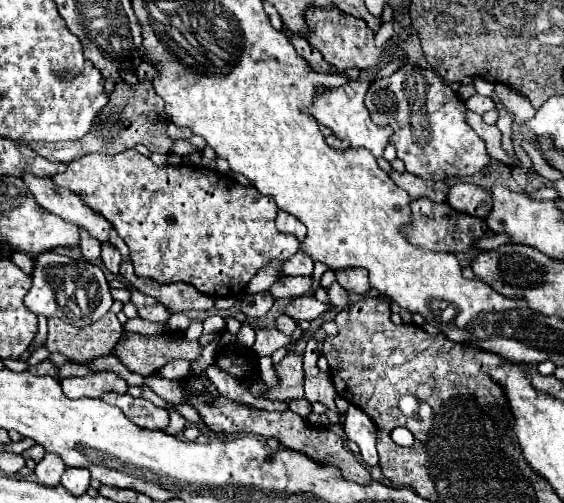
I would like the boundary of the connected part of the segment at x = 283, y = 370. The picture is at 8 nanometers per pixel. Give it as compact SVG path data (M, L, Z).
M290 351L274 368L278 376L278 391L274 391L274 387L268 388L265 394L266 400L290 402L290 400L304 398L302 354Z

